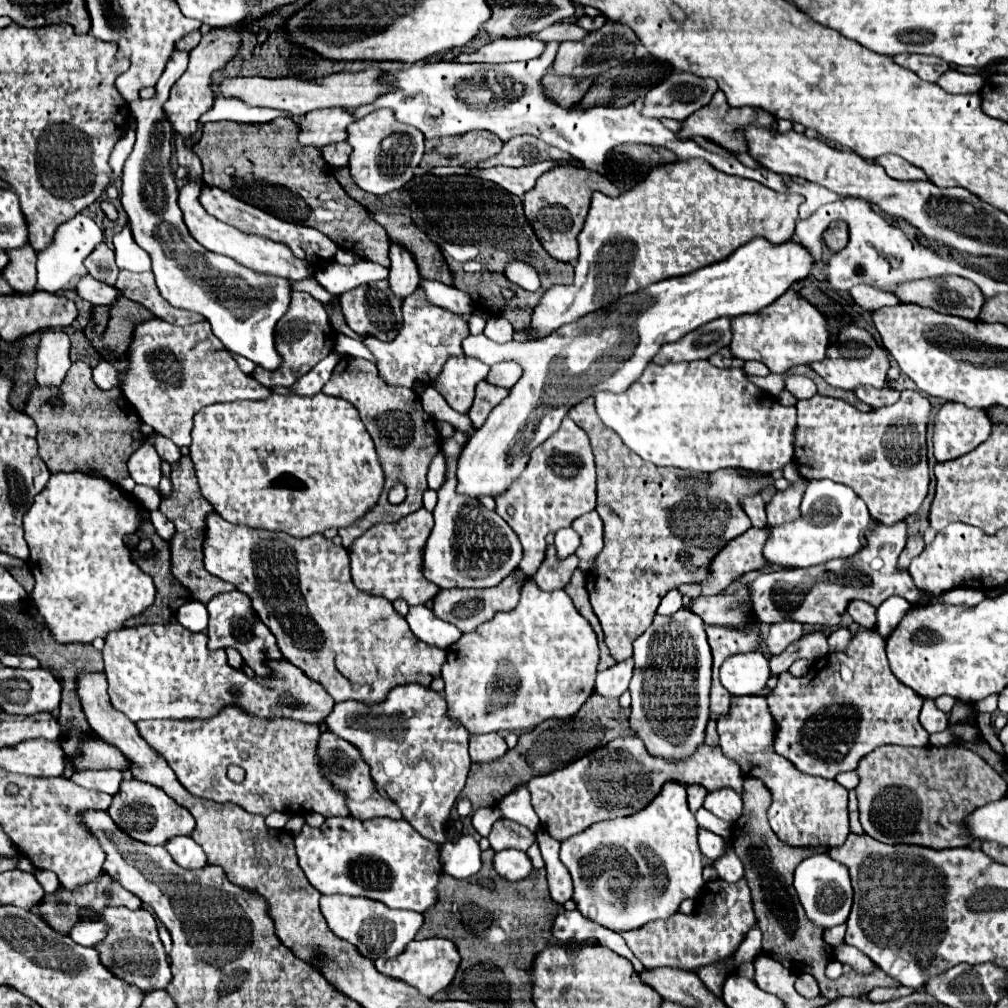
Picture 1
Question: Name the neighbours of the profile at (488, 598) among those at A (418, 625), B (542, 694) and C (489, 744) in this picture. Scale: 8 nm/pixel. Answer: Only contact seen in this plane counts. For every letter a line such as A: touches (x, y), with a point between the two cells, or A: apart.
A: touches (446, 621)
B: touches (499, 611)
C: apart

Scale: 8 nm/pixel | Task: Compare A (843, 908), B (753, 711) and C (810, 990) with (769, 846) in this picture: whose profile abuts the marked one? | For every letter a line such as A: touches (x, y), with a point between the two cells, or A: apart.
A: touches (798, 896)
B: touches (767, 816)
C: touches (815, 978)

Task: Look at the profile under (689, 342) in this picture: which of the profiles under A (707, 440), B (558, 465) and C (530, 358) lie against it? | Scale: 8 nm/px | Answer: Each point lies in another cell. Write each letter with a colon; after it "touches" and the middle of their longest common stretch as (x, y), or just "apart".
A: touches (679, 361)
B: apart
C: touches (687, 333)

